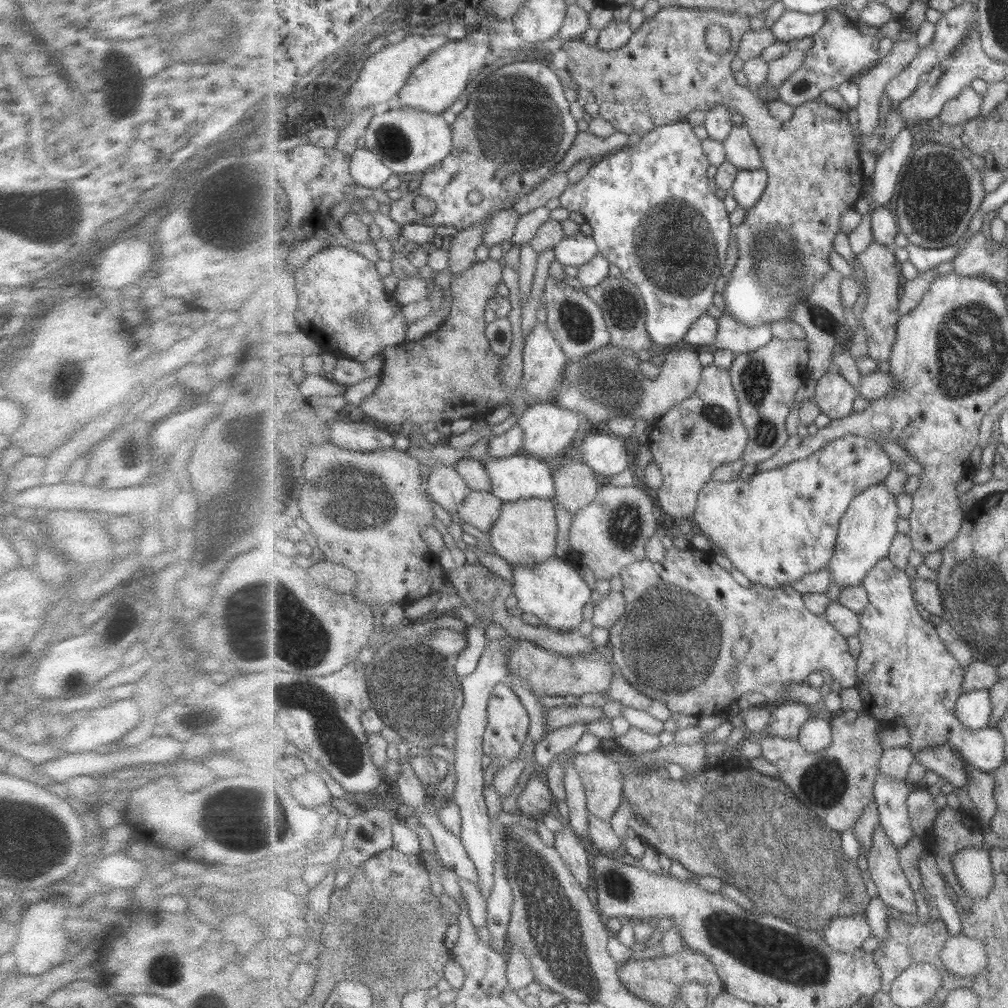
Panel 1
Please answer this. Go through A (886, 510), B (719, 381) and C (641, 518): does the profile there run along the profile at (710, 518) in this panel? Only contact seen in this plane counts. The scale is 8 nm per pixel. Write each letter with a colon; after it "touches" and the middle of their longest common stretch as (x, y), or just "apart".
A: touches (843, 516)
B: touches (698, 497)
C: apart

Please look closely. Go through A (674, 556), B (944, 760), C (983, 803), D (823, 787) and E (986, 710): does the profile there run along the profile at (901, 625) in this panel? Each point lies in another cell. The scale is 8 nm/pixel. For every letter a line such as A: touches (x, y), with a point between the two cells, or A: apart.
A: touches (857, 672)
B: touches (935, 745)
C: touches (979, 769)
D: touches (875, 718)
E: touches (961, 721)

